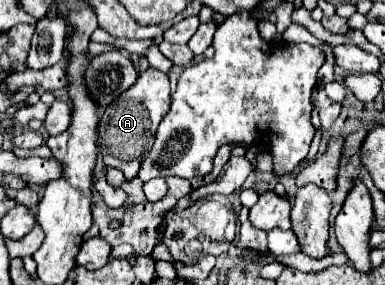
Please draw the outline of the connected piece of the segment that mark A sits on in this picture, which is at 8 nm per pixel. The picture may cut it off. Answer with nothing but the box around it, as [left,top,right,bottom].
[98,67,170,181]

